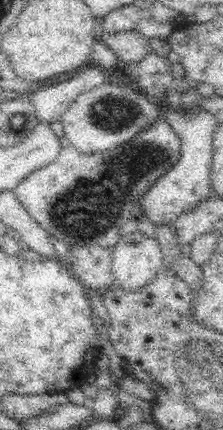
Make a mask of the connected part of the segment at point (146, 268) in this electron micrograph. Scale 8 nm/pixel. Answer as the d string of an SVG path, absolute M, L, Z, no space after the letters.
M136 230L128 235L121 235L120 241L112 247L111 274L117 288L139 290L156 277L160 269L166 267L166 261L156 237L149 237Z

